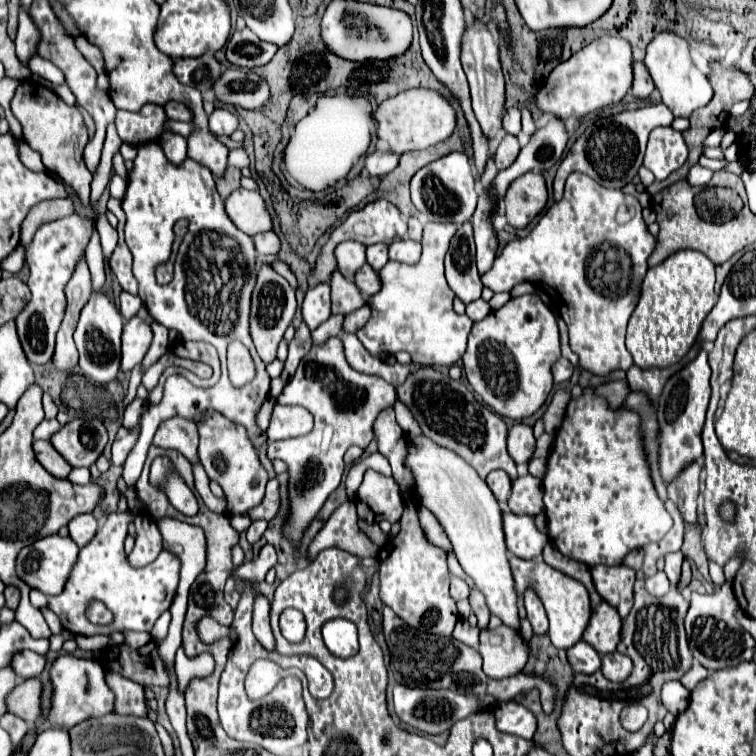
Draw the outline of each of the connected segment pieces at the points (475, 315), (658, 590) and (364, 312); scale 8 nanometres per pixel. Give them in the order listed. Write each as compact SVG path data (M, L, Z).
M479 298L479 300L467 304L467 316L469 316L473 322L483 320L489 312L491 312L491 308L489 308L489 304L487 304L483 298Z
M657 572L655 576L645 580L645 588L647 592L651 592L651 596L663 596L669 592L669 580L665 576L665 572Z
M365 304L363 308L347 314L345 324L343 324L343 330L345 330L345 332L357 332L363 324L367 324L369 316L371 316L371 308L367 308L367 304Z

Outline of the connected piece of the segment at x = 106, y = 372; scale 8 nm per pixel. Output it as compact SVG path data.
M93 294L91 300L81 310L79 326L75 330L75 344L79 350L79 368L85 378L97 384L109 384L117 378L121 368L121 360L119 360L121 326L123 326L123 316L119 314L117 306L111 304L105 294Z

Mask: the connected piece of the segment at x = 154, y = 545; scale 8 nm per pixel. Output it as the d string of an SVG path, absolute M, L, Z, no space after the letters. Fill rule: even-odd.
M137 516L135 526L137 526L137 540L133 552L129 554L129 560L131 566L141 568L151 564L159 556L159 552L163 550L163 540L157 524L151 518Z

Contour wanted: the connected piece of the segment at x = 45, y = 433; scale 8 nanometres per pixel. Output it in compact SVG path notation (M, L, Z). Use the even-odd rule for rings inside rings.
M53 418L53 420L43 420L43 422L35 428L33 436L35 436L35 440L51 440L51 436L53 436L55 432L59 432L59 428L61 428L61 424L57 422L57 418Z

